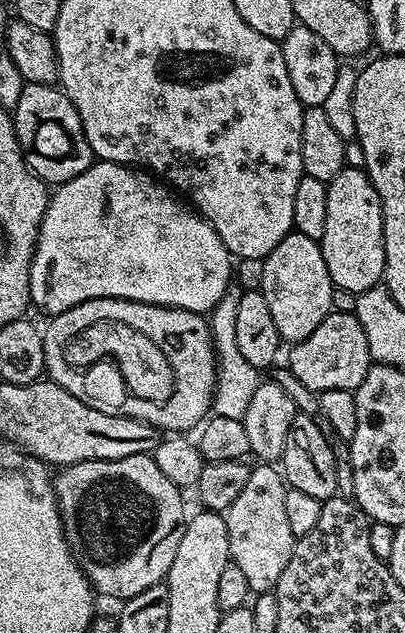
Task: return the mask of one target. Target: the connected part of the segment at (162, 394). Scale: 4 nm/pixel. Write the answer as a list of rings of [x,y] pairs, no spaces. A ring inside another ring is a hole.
[[[100,298],[99,300],[89,300],[83,304],[77,304],[62,312],[59,316],[53,317],[49,321],[50,325],[45,325],[42,341],[44,342],[44,358],[46,359],[46,372],[49,379],[55,380],[60,386],[64,386],[64,390],[68,390],[68,394],[76,394],[76,398],[80,398],[80,402],[84,402],[88,406],[92,406],[101,412],[107,412],[109,416],[123,416],[124,418],[136,418],[140,422],[148,422],[153,428],[161,430],[166,434],[186,434],[191,430],[197,429],[199,425],[207,419],[208,413],[211,411],[214,402],[214,383],[218,380],[218,366],[214,354],[214,338],[210,334],[210,326],[207,317],[201,312],[189,312],[188,310],[180,310],[179,308],[165,308],[164,306],[156,306],[155,304],[145,304],[144,302],[136,302],[135,300],[113,300],[112,298]]]

